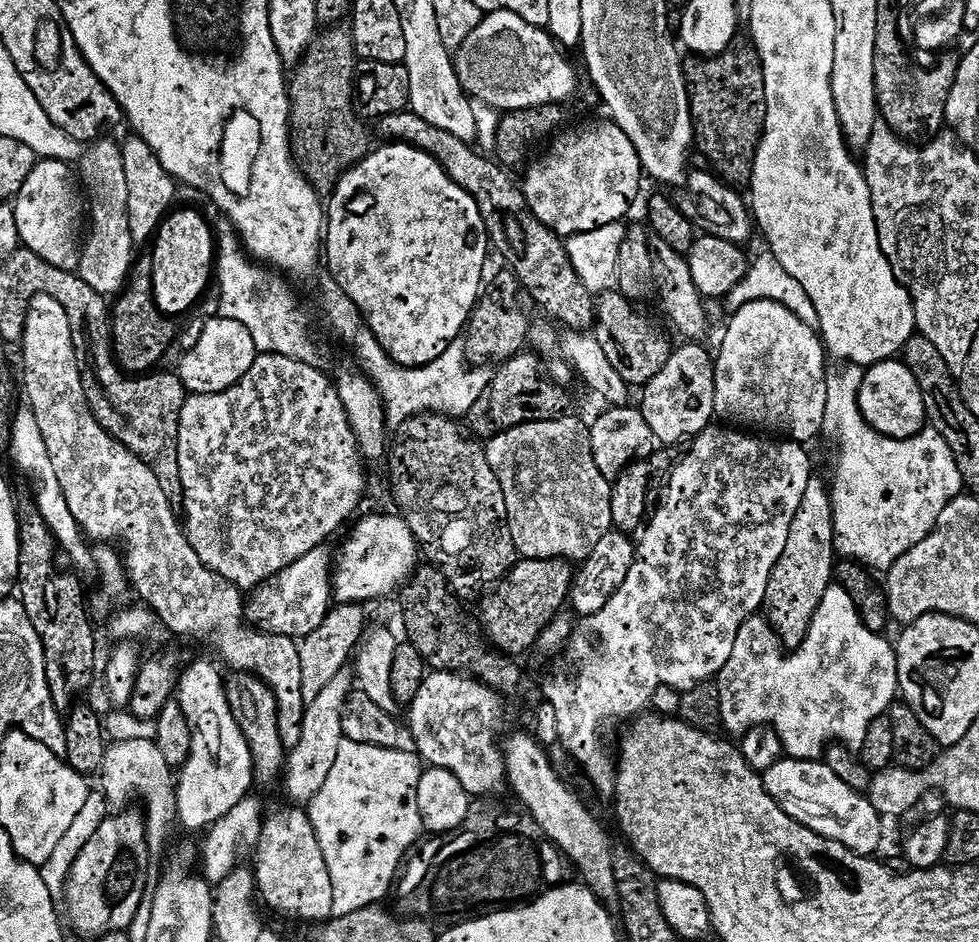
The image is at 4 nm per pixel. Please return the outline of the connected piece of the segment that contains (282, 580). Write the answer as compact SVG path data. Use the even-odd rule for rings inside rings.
M317 546L290 567L284 568L276 578L278 587L269 596L261 598L253 593L250 604L244 611L249 625L272 635L284 635L302 640L323 627L324 620L332 609L334 596L334 570L327 547Z

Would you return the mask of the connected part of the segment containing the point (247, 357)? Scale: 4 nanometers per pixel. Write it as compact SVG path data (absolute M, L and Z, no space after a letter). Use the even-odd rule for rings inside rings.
M233 318L208 320L201 326L196 341L181 354L180 365L175 365L174 371L184 383L185 393L205 396L233 388L248 373L257 355L251 334L242 322Z

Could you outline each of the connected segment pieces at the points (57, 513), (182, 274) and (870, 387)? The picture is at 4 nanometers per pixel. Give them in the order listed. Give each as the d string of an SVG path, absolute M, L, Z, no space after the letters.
M32 410L20 412L17 416L15 413L14 419L10 424L12 460L22 471L28 472L29 478L32 479L33 486L37 488L36 504L40 507L40 514L61 548L69 552L76 565L84 566L88 562L84 552L84 534L70 512L63 490L59 488L58 481L54 478L53 467L50 464L50 456L47 454L46 444L42 440L42 433L38 428L38 422L35 421L35 416Z
M175 212L159 225L155 233L156 245L152 248L152 268L150 267L156 305L169 318L177 318L199 302L200 295L208 288L208 279L211 276L213 279L212 255L216 252L212 245L212 228L198 213Z
M893 358L871 365L858 386L858 399L864 421L878 434L889 436L891 440L909 440L926 427L924 399L918 378L914 378L903 359Z

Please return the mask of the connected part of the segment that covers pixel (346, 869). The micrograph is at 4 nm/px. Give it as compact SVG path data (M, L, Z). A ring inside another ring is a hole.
M345 739L340 741L334 766L330 766L330 774L322 790L306 806L314 834L328 836L328 840L318 840L318 846L324 855L324 867L328 870L329 881L336 876L356 876L356 882L375 880L381 874L392 878L392 875L397 875L396 863L409 855L408 847L416 840L418 816L413 803L414 789L420 780L422 768L421 765L416 765L417 757L412 752L413 757L404 751L400 748L379 748L373 744L359 744Z

